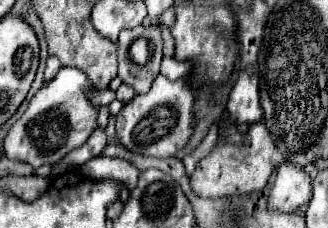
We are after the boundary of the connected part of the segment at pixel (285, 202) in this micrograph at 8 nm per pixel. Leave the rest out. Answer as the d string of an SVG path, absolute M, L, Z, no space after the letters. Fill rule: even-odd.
M289 162L279 164L267 206L277 212L295 212L301 204L311 200L311 178L299 166Z

